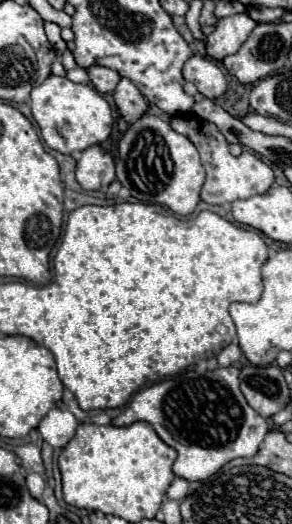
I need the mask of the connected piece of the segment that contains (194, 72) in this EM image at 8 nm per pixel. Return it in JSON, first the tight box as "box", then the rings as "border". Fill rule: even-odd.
{"box":[182,55,226,99],"border":[[[192,55],[182,69],[182,75],[186,81],[192,81],[198,91],[208,99],[218,99],[226,93],[226,77],[218,63],[208,61],[200,55]]]}

